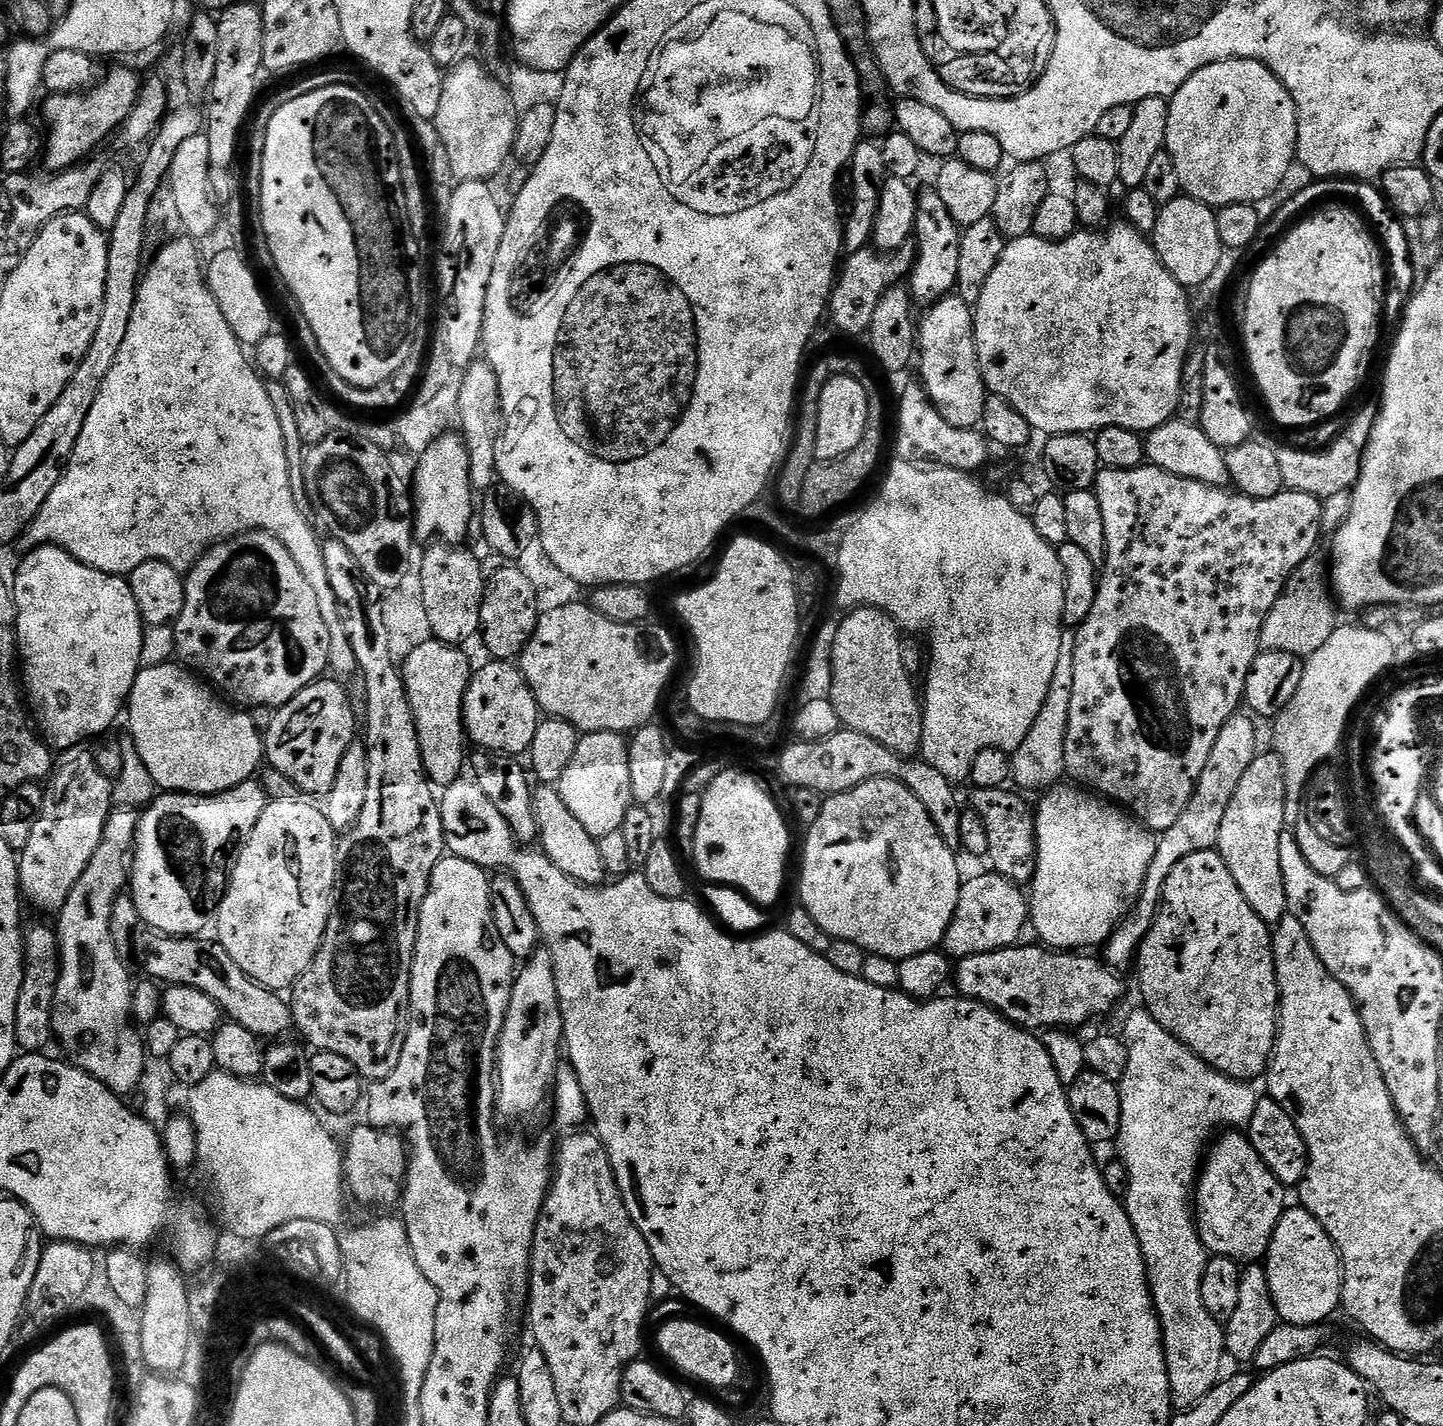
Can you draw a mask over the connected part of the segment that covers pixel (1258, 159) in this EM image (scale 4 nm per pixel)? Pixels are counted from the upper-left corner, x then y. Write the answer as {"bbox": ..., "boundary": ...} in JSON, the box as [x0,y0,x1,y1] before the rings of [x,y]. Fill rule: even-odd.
{"bbox":[1164,60,1298,210],"boundary":[[[1223,60],[1198,70],[1168,100],[1164,147],[1174,158],[1181,189],[1213,210],[1228,204],[1255,204],[1272,196],[1296,160],[1298,114],[1280,79],[1257,60]]]}

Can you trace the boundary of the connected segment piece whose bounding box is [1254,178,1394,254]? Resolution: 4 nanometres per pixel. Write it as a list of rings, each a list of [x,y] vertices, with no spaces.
[[[1320,178],[1315,182],[1308,183],[1312,184],[1306,185],[1301,192],[1294,193],[1269,220],[1267,217],[1261,223],[1260,233],[1254,245],[1255,251],[1260,251],[1260,254],[1267,253],[1275,248],[1281,240],[1286,239],[1291,232],[1298,230],[1298,226],[1302,226],[1302,222],[1306,222],[1310,217],[1317,216],[1318,213],[1333,207],[1335,204],[1355,206],[1373,225],[1388,224],[1394,219],[1383,191],[1375,183],[1361,182],[1355,178]]]

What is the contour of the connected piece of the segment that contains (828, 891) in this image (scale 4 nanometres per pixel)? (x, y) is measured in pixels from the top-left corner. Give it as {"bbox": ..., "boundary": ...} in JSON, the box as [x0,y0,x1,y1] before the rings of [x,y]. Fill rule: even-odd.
{"bbox":[799,778,962,962],"boundary":[[[891,778],[887,780],[868,780],[848,792],[837,792],[829,795],[824,801],[818,820],[807,829],[808,841],[804,844],[804,869],[800,872],[800,900],[799,903],[810,910],[810,918],[822,926],[837,940],[854,942],[854,946],[862,946],[862,950],[869,954],[882,954],[882,958],[890,958],[897,962],[906,958],[914,958],[914,954],[922,954],[939,949],[944,943],[944,935],[954,918],[954,910],[958,906],[958,894],[962,883],[960,864],[956,861],[957,853],[949,848],[948,843],[938,834],[930,814],[918,802],[918,798],[904,784]]]}

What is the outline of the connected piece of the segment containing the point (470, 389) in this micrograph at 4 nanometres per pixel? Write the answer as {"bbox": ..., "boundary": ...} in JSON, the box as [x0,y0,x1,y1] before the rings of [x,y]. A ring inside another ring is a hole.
{"bbox":[456,358,502,490],"boundary":[[[480,358],[475,364],[468,365],[463,369],[464,376],[458,383],[456,394],[456,411],[459,431],[462,433],[464,444],[468,447],[470,458],[470,482],[473,489],[487,490],[497,483],[498,473],[496,470],[496,446],[500,440],[502,427],[502,413],[500,411],[500,387],[498,386],[498,374],[488,361]]]}

